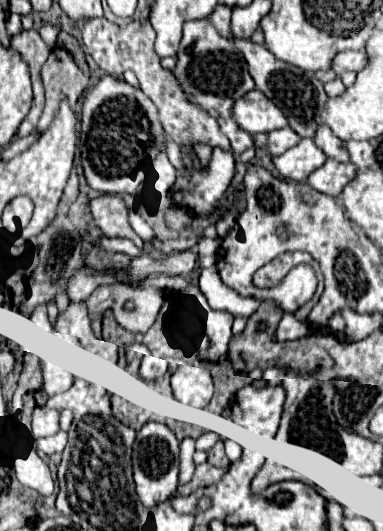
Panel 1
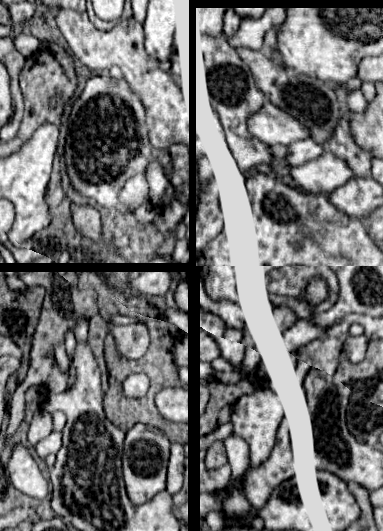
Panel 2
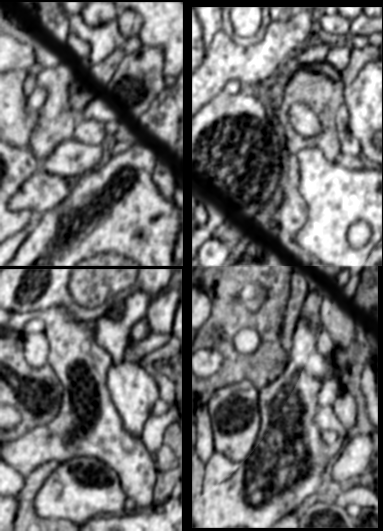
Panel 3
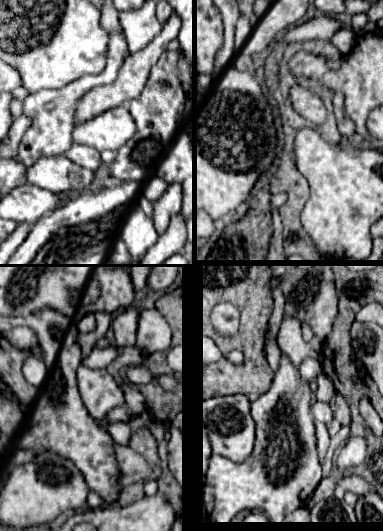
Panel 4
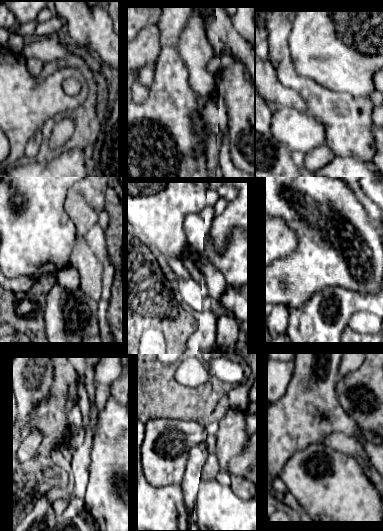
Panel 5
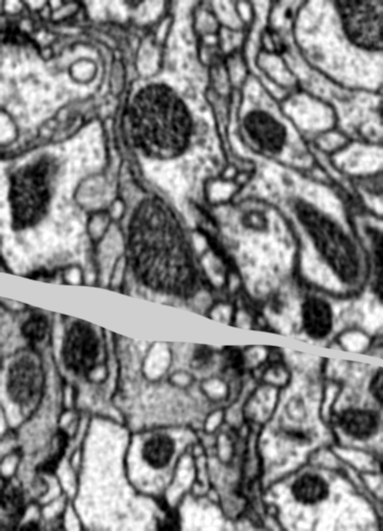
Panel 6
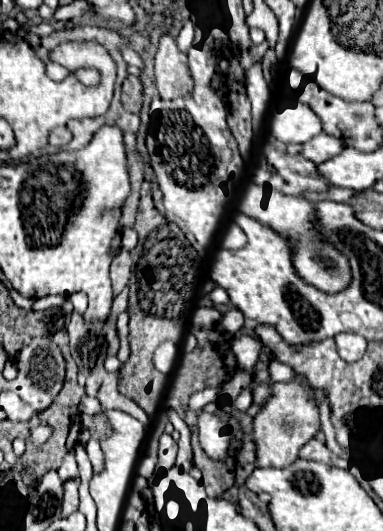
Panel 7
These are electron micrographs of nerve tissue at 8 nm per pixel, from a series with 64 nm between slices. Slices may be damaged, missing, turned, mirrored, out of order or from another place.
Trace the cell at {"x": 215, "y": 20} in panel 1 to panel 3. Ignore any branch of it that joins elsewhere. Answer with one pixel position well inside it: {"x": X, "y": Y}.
{"x": 126, "y": 18}

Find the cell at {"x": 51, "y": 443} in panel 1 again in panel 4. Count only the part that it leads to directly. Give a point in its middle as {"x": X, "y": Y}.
{"x": 321, "y": 412}

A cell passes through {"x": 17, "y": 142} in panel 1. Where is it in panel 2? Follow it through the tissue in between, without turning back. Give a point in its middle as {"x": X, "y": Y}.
{"x": 43, "y": 75}

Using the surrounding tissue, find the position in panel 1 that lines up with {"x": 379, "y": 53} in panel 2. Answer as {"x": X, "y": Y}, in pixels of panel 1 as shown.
{"x": 362, "y": 48}

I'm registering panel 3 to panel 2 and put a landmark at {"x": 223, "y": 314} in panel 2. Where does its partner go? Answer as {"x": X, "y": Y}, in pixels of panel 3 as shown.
{"x": 153, "y": 296}

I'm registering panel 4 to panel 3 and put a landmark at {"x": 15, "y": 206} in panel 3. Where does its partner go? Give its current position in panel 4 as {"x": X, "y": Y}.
{"x": 8, "y": 212}

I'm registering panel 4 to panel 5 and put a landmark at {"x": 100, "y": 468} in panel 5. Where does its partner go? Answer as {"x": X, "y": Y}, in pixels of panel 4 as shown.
{"x": 300, "y": 442}

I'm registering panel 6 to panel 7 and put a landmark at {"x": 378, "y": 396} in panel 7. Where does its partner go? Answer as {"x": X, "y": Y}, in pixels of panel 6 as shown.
{"x": 378, "y": 400}

